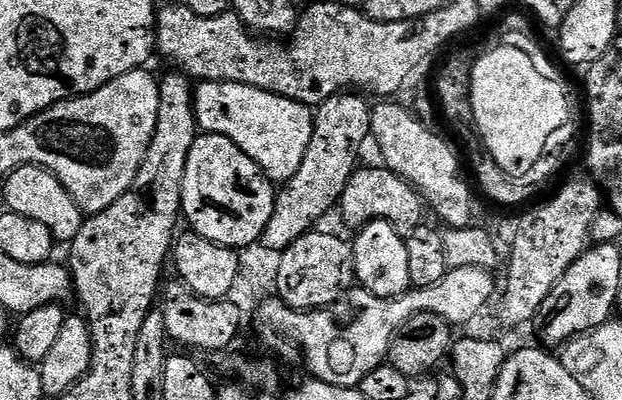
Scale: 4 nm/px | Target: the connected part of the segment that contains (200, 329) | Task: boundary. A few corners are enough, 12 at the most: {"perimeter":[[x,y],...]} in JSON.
{"perimeter":[[179,281],[158,299],[168,338],[224,353],[240,335],[232,301]]}

